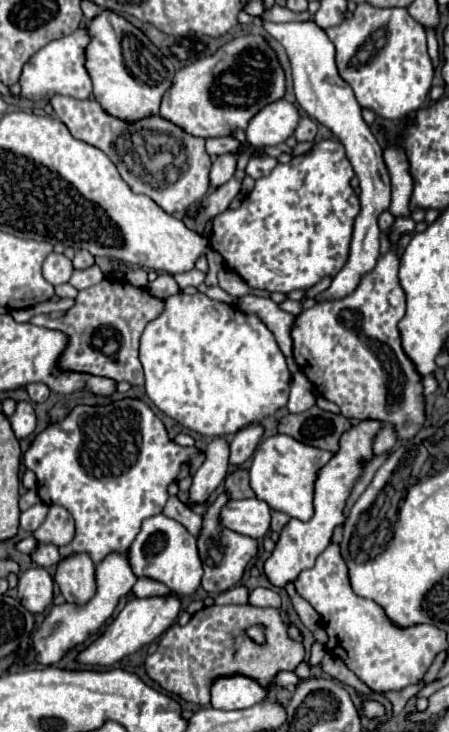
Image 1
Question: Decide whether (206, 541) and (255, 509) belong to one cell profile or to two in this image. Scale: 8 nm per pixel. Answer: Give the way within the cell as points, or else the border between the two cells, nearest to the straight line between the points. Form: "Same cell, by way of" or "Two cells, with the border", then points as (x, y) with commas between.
Two cells, with the border (230, 499), (230, 502), (222, 509), (222, 523), (227, 528), (239, 532), (239, 534), (250, 536), (261, 542)

